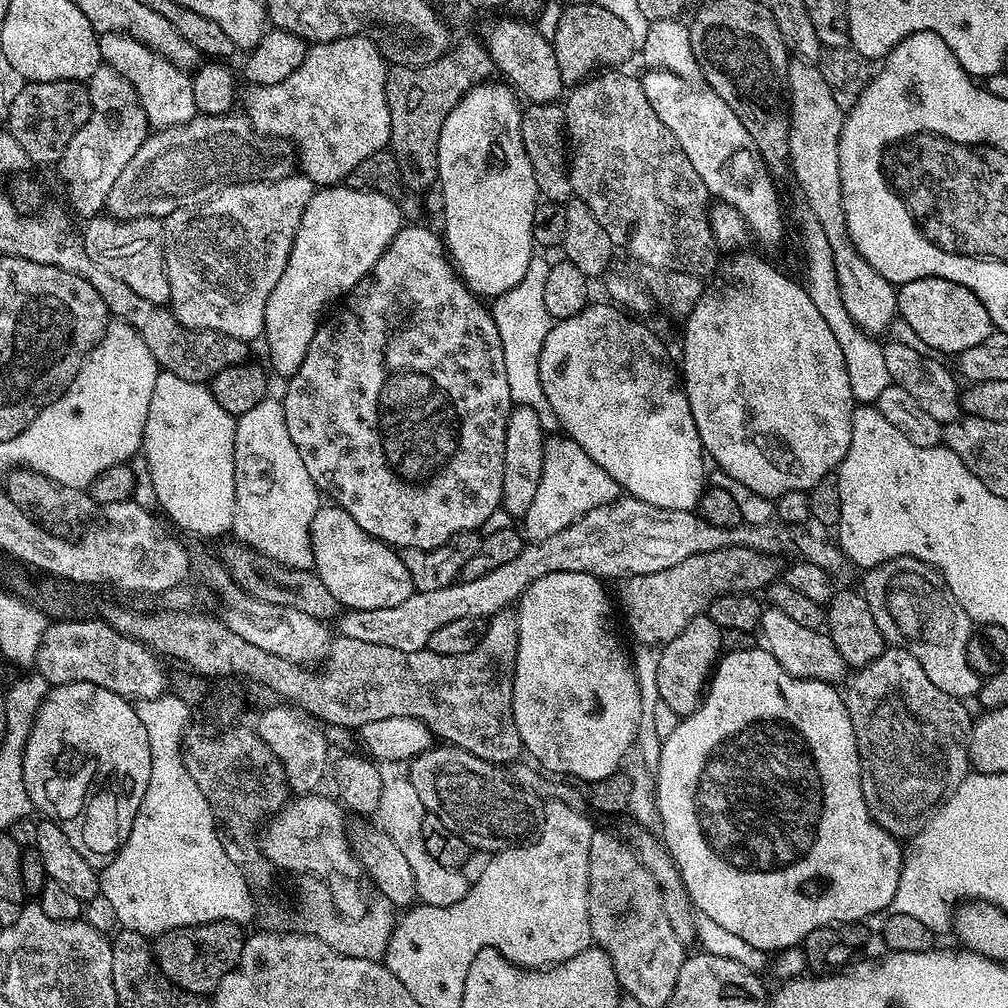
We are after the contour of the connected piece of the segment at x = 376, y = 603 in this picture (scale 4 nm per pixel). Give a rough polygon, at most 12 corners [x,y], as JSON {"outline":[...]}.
{"outline":[[346,510],[310,526],[314,571],[351,610],[410,598],[399,551]]}

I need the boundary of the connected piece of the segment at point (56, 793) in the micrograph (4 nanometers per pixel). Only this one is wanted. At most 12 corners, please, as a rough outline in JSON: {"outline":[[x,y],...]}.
{"outline":[[49,687],[33,805],[93,866],[130,838],[150,738],[129,697]]}

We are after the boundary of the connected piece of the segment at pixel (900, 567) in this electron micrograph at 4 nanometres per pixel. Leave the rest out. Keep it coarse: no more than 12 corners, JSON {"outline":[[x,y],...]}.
{"outline":[[913,556],[863,576],[878,630],[957,698],[982,677],[974,621]]}

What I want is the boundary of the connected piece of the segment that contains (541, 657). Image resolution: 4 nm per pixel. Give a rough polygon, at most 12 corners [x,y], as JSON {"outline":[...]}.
{"outline":[[546,574],[516,612],[523,751],[621,771],[642,714],[601,577]]}

